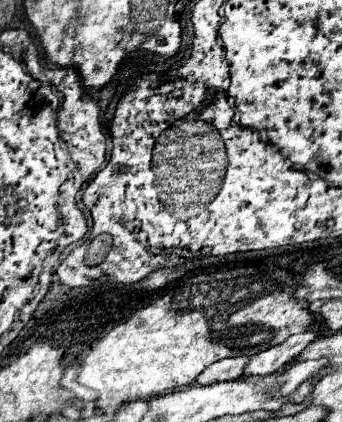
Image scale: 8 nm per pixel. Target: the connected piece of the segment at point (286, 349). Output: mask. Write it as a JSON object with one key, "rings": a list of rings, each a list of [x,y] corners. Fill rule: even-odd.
{"rings":[[[312,330],[300,332],[300,334],[292,334],[280,346],[274,346],[270,350],[264,350],[264,352],[252,356],[248,360],[248,364],[244,366],[244,376],[266,376],[266,374],[274,374],[276,370],[280,370],[282,366],[286,366],[288,362],[292,362],[306,348],[306,344],[312,342],[316,336],[318,334],[312,332]]]}

